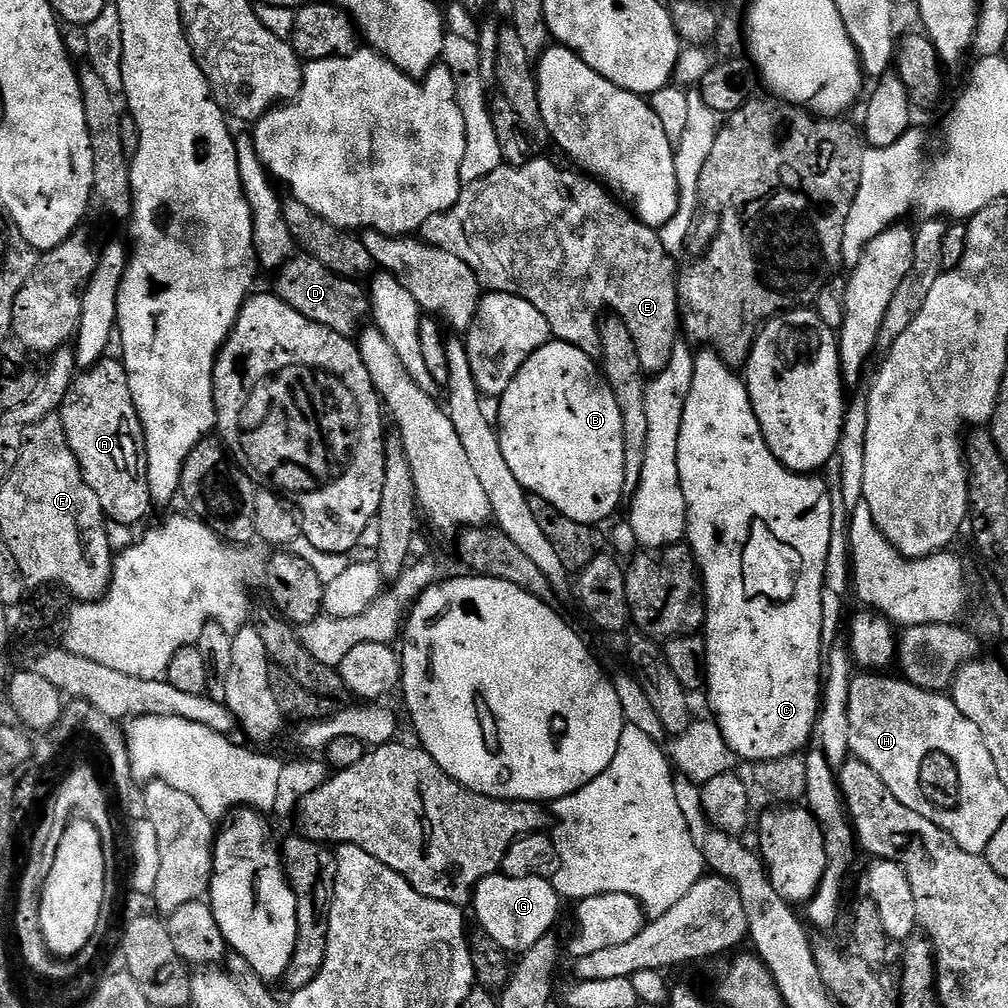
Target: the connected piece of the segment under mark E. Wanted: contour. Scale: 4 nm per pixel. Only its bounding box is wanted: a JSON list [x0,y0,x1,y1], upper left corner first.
[419,158,682,374]

